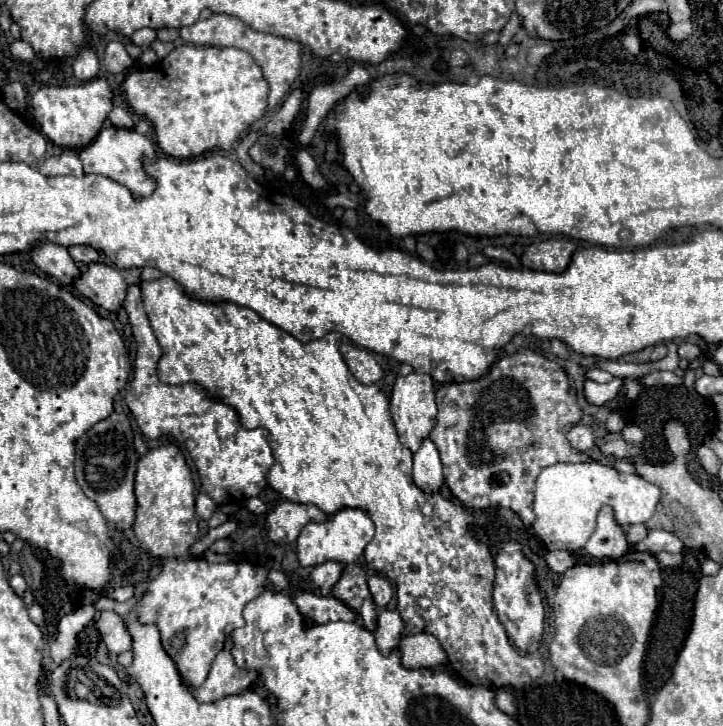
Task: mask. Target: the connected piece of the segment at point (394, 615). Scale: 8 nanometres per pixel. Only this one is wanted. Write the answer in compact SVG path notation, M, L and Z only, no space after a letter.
M384 608L376 620L376 630L374 630L376 646L382 652L390 652L402 640L402 630L404 630L404 620L398 614L398 610Z

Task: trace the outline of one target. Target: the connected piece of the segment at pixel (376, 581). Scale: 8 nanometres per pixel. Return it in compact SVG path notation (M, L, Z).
M370 576L370 578L368 578L368 586L370 586L370 592L372 592L372 596L374 596L376 606L384 608L384 606L390 602L392 594L394 594L390 580L384 578L384 576Z

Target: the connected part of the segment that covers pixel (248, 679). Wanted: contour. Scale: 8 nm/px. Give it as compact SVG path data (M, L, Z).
M222 650L214 658L204 684L200 688L196 688L196 698L200 702L212 702L212 700L242 692L252 686L254 686L254 674L240 672L240 668L236 668L236 664L234 664L232 654L228 650Z

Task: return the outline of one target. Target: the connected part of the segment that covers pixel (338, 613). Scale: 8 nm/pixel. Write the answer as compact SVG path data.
M298 590L294 592L294 600L300 612L308 620L318 622L318 624L324 624L328 620L352 620L352 622L360 620L360 616L350 606L346 606L334 596L316 596L312 592Z

